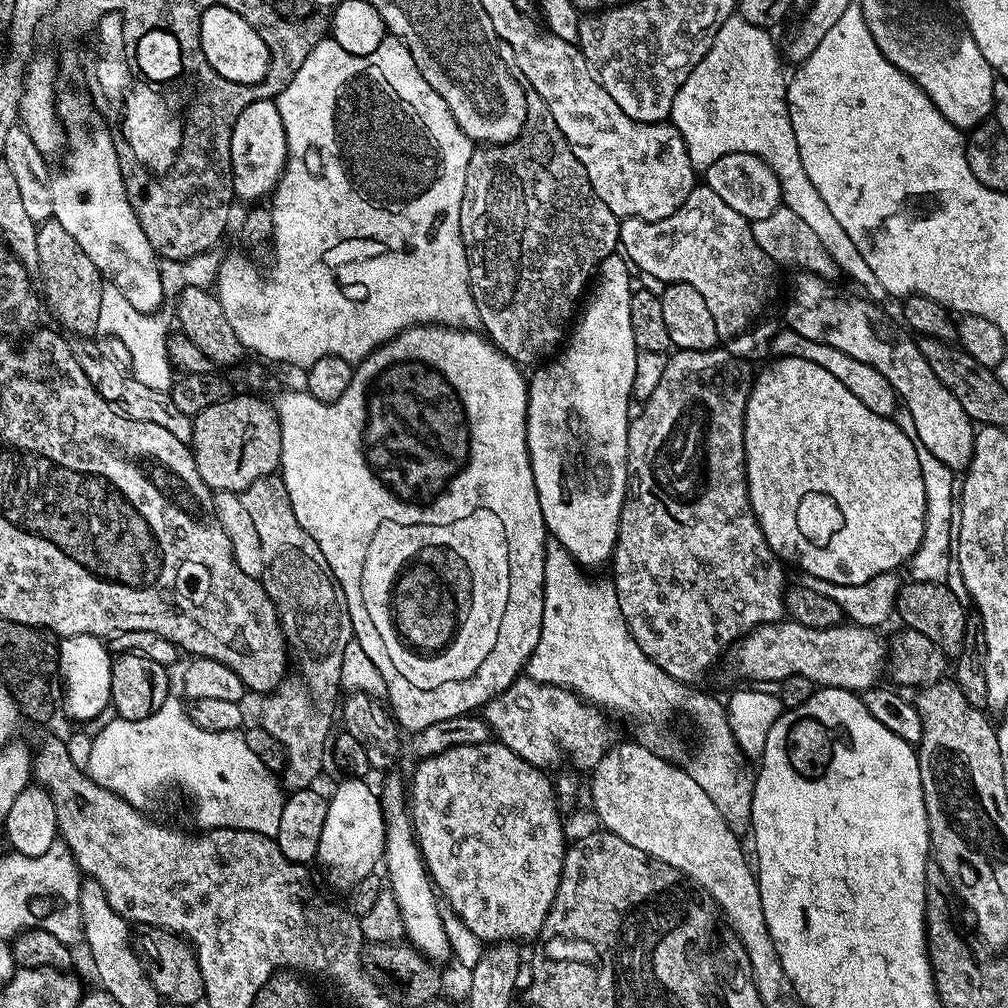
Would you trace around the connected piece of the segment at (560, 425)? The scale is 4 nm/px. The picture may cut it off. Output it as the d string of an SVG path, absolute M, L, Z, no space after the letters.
M623 255L606 257L598 269L600 285L591 289L592 297L590 292L588 305L586 300L567 337L566 347L551 362L537 367L533 376L527 377L526 442L544 525L548 527L549 537L588 570L611 561L628 490L629 420L626 404L633 398L638 351L634 330L630 330L630 298L634 291L631 274L630 265Z

